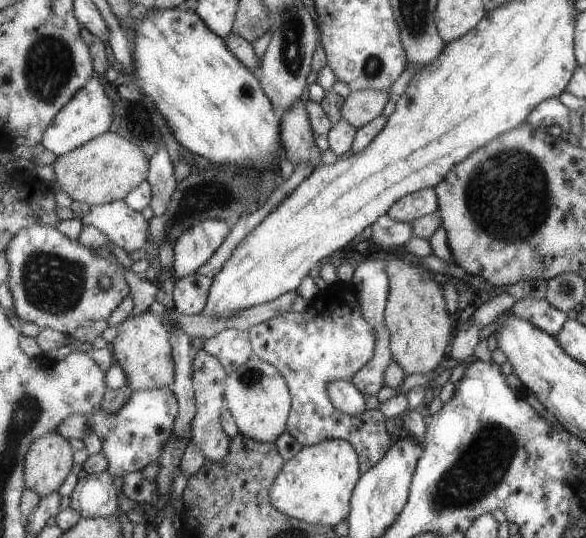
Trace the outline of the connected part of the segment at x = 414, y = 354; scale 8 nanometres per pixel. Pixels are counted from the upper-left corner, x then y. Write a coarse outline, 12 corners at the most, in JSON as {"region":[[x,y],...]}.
{"region":[[388,261],[385,322],[410,374],[448,356],[458,322],[429,270]]}

